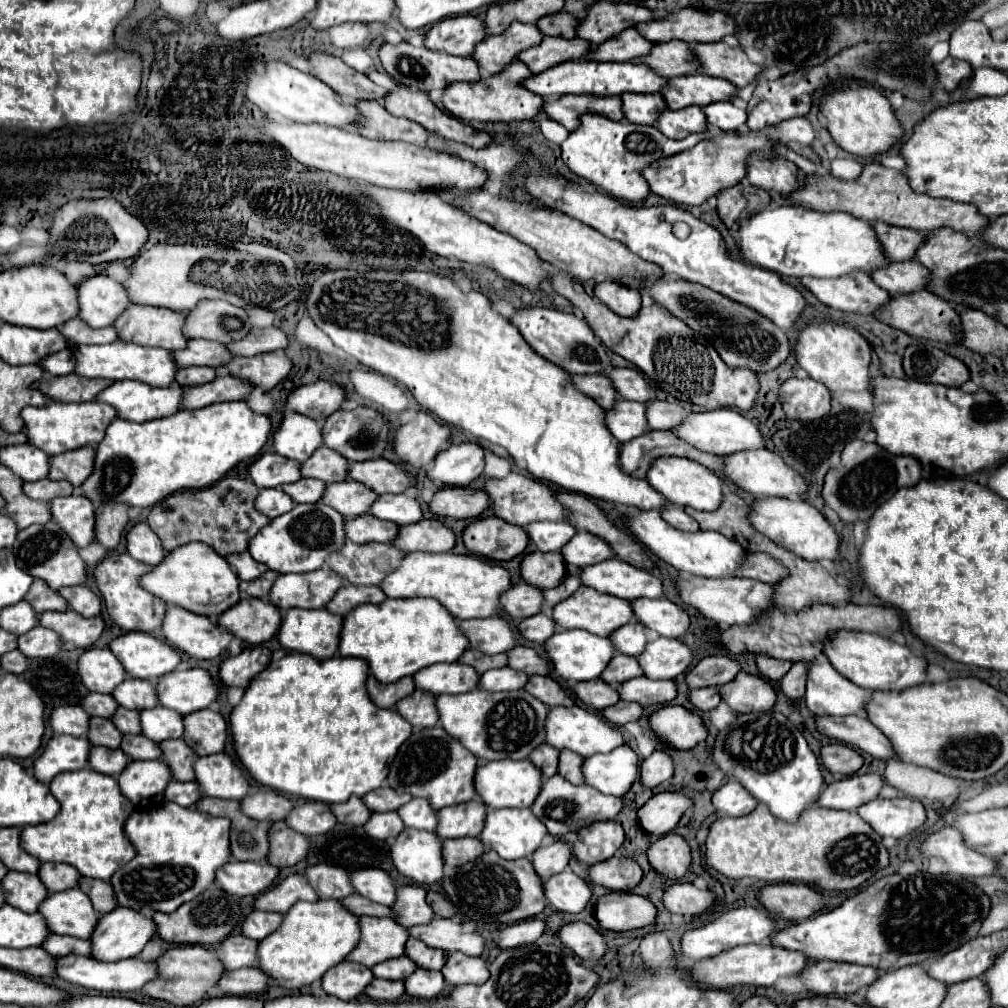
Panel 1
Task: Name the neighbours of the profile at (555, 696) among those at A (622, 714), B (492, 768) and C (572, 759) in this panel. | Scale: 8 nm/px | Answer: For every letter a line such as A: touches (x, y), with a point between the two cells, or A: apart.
A: apart
B: apart
C: apart

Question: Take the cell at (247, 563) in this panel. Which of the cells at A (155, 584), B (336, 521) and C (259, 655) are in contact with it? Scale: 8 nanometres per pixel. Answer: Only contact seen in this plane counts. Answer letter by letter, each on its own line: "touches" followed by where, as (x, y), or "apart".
A: touches (232, 568)
B: touches (257, 560)
C: apart

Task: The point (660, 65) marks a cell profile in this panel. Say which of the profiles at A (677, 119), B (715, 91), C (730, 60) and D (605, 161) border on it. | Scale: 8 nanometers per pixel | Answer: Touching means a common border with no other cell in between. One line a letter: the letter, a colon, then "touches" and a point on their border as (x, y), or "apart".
A: apart
B: touches (684, 74)
C: touches (696, 58)
D: apart

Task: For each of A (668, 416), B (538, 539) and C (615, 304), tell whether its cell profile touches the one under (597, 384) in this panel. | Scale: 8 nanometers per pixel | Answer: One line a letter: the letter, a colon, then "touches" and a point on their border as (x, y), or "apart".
A: apart
B: apart
C: apart

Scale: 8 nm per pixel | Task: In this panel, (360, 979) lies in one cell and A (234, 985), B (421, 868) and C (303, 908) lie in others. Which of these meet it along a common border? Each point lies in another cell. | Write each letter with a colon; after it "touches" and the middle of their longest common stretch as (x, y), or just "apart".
A: apart
B: apart
C: touches (331, 968)

